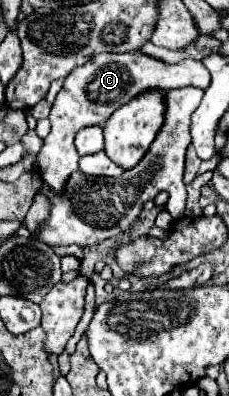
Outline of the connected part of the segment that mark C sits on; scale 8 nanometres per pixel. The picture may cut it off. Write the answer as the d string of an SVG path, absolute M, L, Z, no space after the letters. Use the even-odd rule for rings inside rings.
M100 53L100 57L92 57L80 69L74 69L68 77L50 111L52 129L44 139L44 145L36 157L38 171L44 183L50 185L54 193L62 193L68 177L78 169L78 151L74 147L74 135L78 129L88 125L104 125L104 121L132 97L146 93L148 89L166 91L170 87L208 87L208 71L200 61L180 61L174 65L166 65L158 59L152 59L144 53Z

